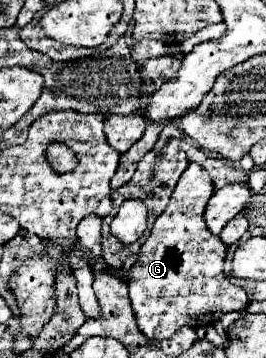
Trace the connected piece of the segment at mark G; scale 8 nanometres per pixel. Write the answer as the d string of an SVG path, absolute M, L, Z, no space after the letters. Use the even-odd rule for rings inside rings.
M189 164L181 174L165 212L155 220L149 238L129 270L129 298L137 326L147 338L171 338L181 326L203 326L217 322L227 312L247 306L247 294L223 274L227 246L205 226L205 206L215 188L199 164Z

